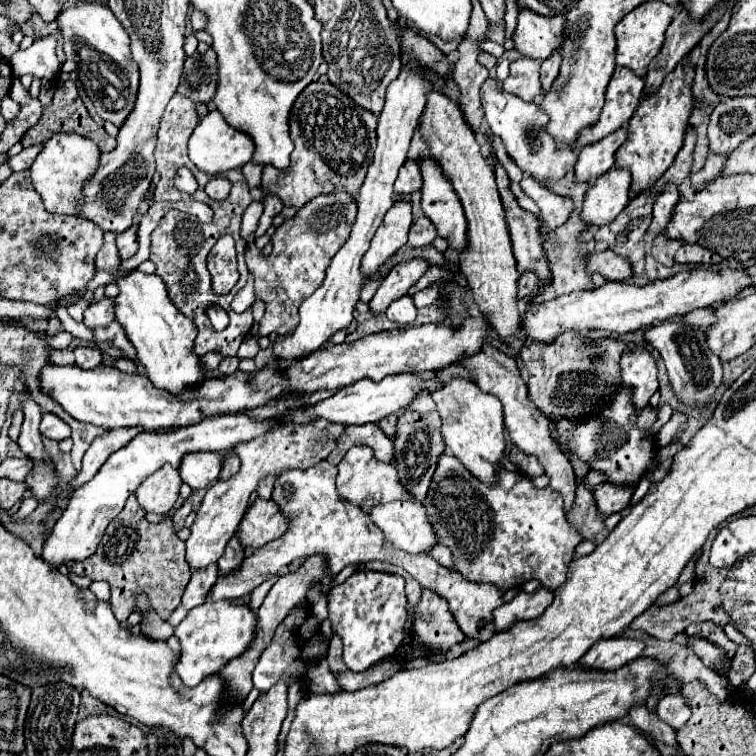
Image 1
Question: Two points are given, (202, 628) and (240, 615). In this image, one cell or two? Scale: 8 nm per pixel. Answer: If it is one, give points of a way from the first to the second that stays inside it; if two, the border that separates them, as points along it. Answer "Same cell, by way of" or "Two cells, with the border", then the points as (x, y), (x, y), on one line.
Same cell, by way of (221, 629)

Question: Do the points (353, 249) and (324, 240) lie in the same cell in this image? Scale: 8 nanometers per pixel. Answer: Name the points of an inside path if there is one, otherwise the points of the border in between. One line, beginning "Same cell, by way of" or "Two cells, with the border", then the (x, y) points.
Two cells, with the border (299, 316), (299, 307), (307, 297), (310, 297), (323, 284), (327, 267), (331, 264), (337, 251), (341, 249), (349, 238), (358, 211), (357, 196)

